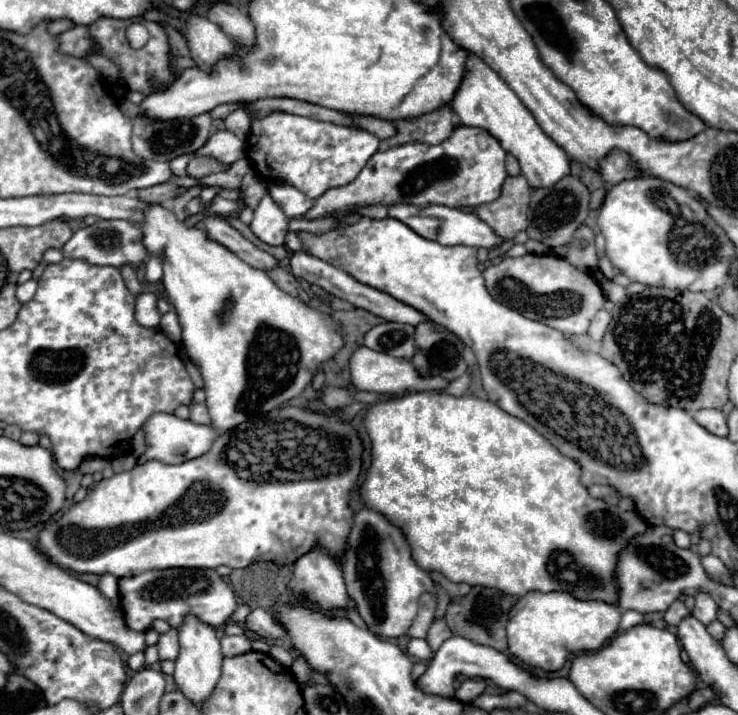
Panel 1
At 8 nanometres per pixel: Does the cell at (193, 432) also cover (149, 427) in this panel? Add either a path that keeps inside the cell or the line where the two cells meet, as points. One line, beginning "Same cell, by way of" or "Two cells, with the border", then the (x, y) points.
Same cell, by way of (158, 434)

